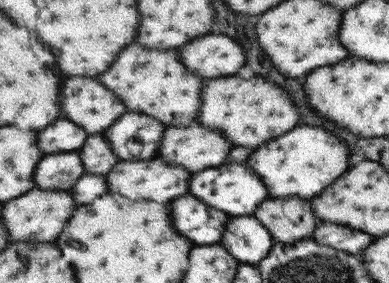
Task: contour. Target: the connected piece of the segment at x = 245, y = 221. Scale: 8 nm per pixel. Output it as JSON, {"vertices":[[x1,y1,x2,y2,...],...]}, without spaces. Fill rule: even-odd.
{"vertices":[[234,216,224,225,222,244,240,263,258,264,275,244,273,236,254,216]]}

